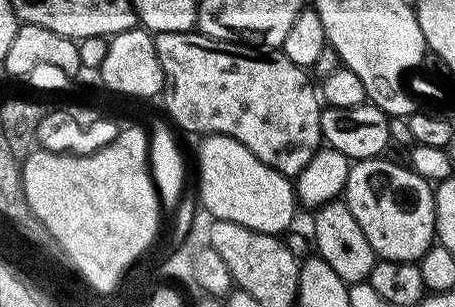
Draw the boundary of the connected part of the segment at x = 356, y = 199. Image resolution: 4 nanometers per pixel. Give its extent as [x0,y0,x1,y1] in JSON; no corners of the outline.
[343,159,437,263]

